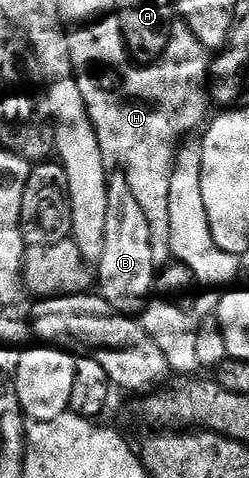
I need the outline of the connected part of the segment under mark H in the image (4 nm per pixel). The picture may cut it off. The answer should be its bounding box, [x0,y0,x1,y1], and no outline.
[71,16,210,263]

